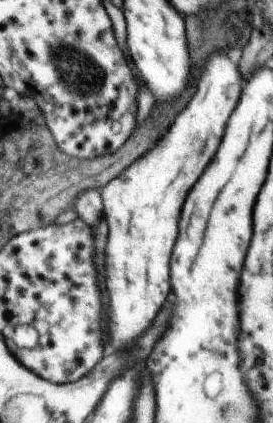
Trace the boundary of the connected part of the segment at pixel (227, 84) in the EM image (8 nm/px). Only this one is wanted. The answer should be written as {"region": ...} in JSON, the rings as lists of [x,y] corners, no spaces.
{"region":[[[225,51],[223,55],[221,52],[215,52],[210,55],[210,58],[204,64],[204,69],[200,74],[198,83],[195,84],[194,96],[189,101],[189,105],[185,106],[185,111],[179,113],[179,117],[175,119],[175,123],[164,133],[161,139],[147,152],[142,155],[138,160],[135,160],[121,175],[118,175],[115,179],[112,179],[106,186],[101,189],[103,217],[107,220],[109,225],[109,243],[107,243],[107,279],[106,288],[108,289],[109,307],[108,307],[108,321],[107,321],[107,344],[109,350],[125,350],[123,347],[131,347],[135,343],[135,339],[151,325],[151,321],[155,319],[157,311],[161,309],[161,305],[165,303],[169,291],[171,291],[171,285],[169,285],[169,257],[171,257],[171,249],[173,249],[173,243],[177,239],[177,223],[179,223],[179,215],[181,215],[181,207],[185,203],[185,197],[187,193],[191,191],[191,187],[195,185],[195,181],[201,177],[203,169],[209,165],[209,161],[215,157],[219,145],[221,145],[221,139],[225,135],[225,127],[227,127],[227,121],[229,121],[229,115],[233,113],[233,109],[237,107],[237,101],[239,101],[239,95],[241,95],[241,87],[243,87],[243,79],[237,65],[229,59],[229,53]]]}

